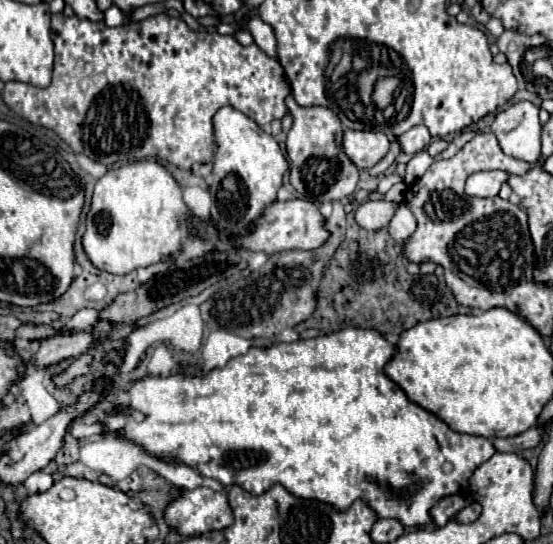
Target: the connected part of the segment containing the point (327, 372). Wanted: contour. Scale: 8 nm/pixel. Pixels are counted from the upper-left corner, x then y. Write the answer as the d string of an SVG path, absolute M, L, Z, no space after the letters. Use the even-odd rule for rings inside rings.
M344 328L340 332L332 332L332 334L326 334L326 336L316 336L316 338L310 338L310 340L296 340L292 344L280 342L280 344L272 344L268 348L252 346L246 354L228 360L228 364L224 368L214 368L214 370L210 370L208 374L202 374L202 376L188 376L188 374L146 376L146 378L140 378L138 382L132 382L132 386L128 390L130 404L126 408L124 406L114 408L114 414L120 414L120 416L126 418L126 426L122 430L116 430L116 432L104 430L104 434L116 434L124 440L130 440L132 444L138 444L144 452L148 452L150 456L154 456L158 460L170 460L174 464L186 464L190 468L196 468L202 476L214 478L226 488L232 486L232 484L238 484L240 488L244 488L250 494L262 494L270 486L282 484L290 494L294 494L298 498L314 498L314 500L320 500L320 502L328 502L328 504L334 504L336 510L346 510L356 498L364 498L376 510L376 514L380 518L396 518L406 528L424 528L426 524L432 522L430 508L444 496L458 494L460 490L466 492L470 474L482 462L486 462L496 450L494 450L494 446L488 438L454 432L440 418L436 418L432 412L420 408L418 404L408 400L408 396L404 398L404 390L384 374L384 364L394 356L394 352L396 352L394 346L388 344L380 332L364 330L364 328ZM128 408L142 412L144 420L136 422L130 416ZM444 464L450 464L452 468L448 472L444 472Z

